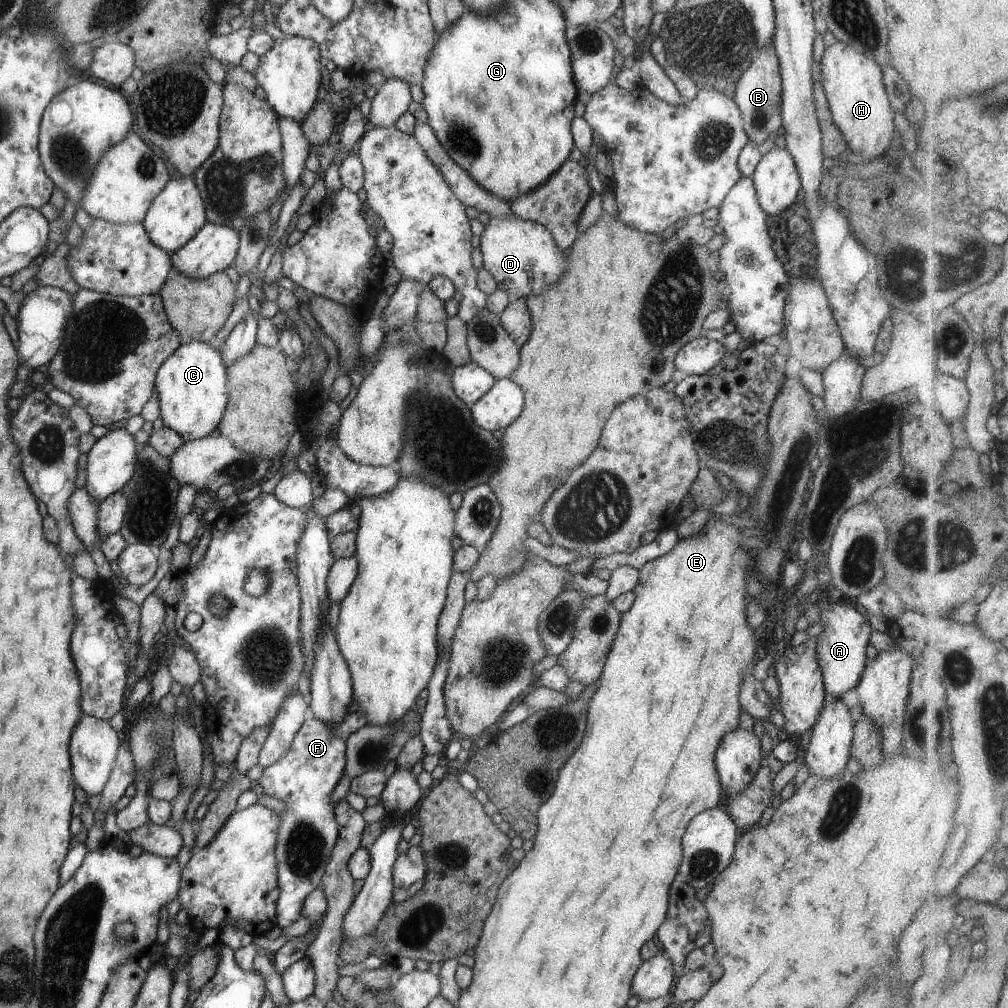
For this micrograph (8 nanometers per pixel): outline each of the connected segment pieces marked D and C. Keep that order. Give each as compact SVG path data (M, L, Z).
M515 216L490 218L480 238L483 267L503 292L529 298L541 294L545 288L557 284L567 270L566 252L559 250L551 233L535 222L519 220Z
M186 340L173 350L173 354L161 363L155 373L154 387L157 390L160 418L163 426L171 428L181 435L184 441L190 441L209 435L221 420L228 399L226 388L226 367L221 360L219 351L210 346L210 343Z

